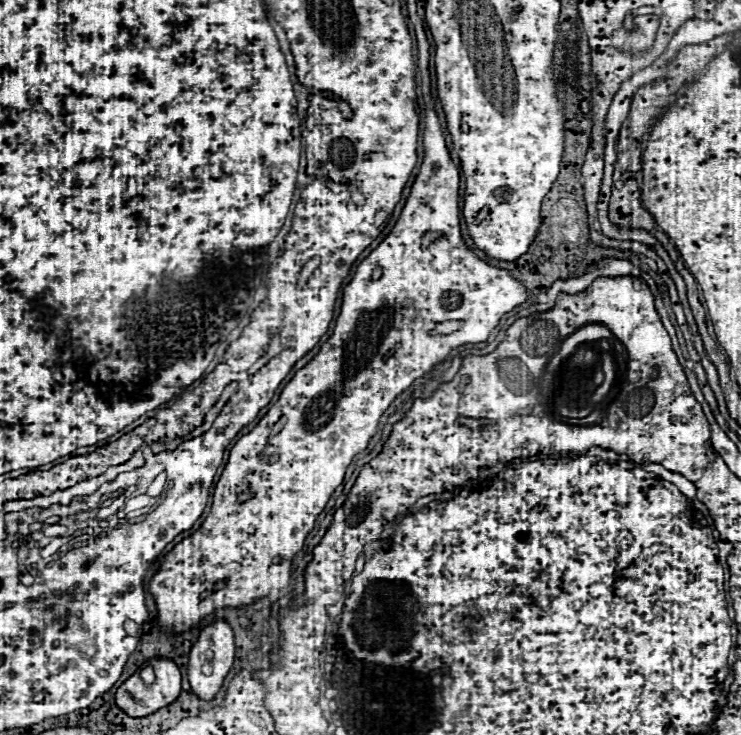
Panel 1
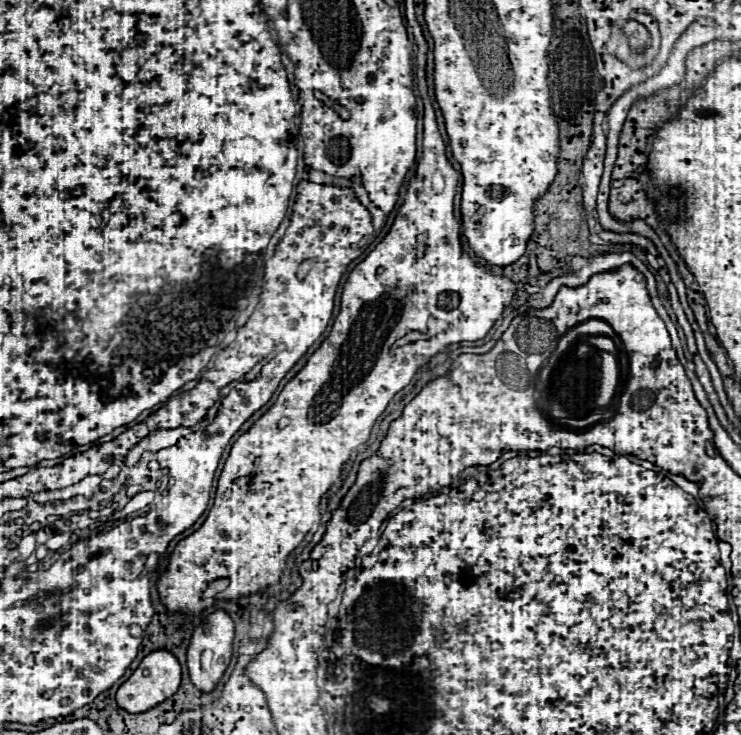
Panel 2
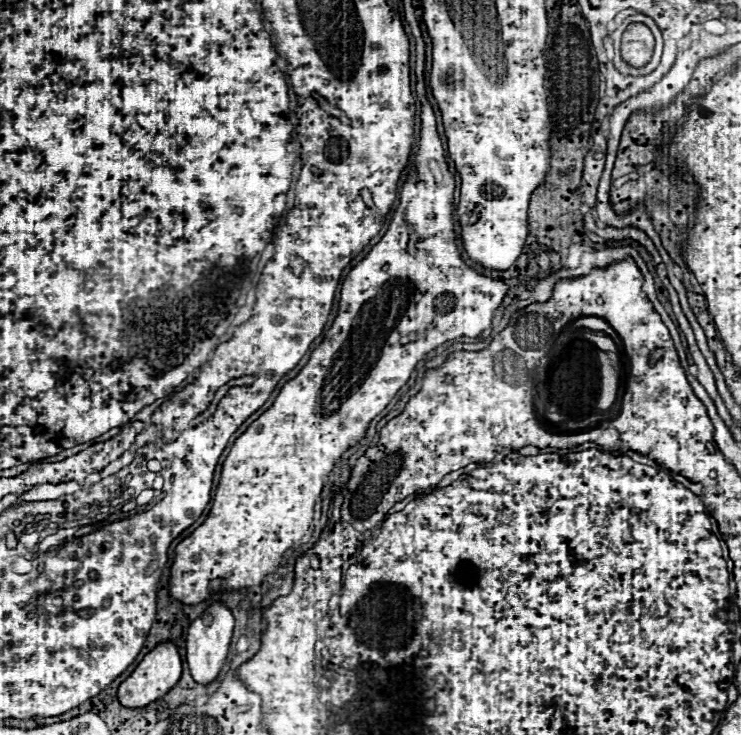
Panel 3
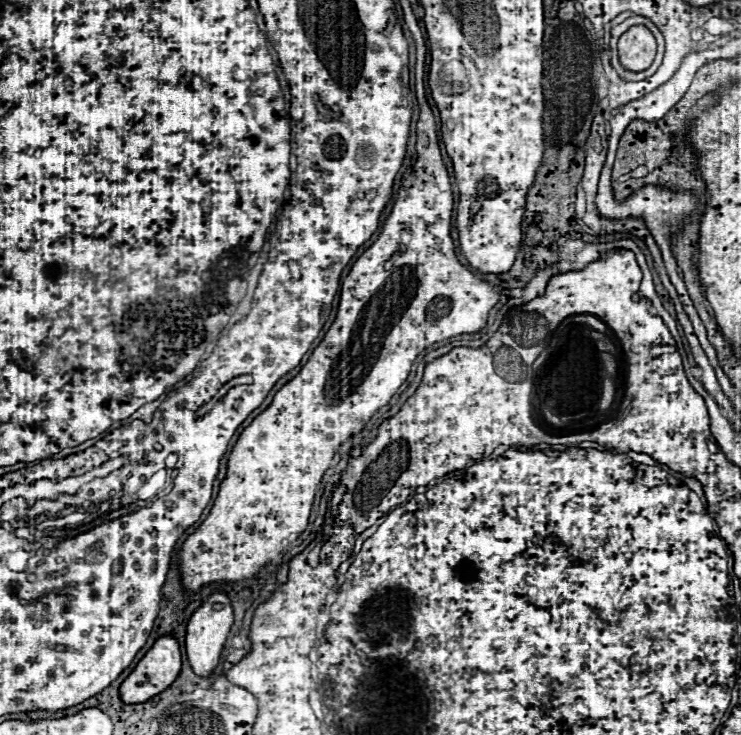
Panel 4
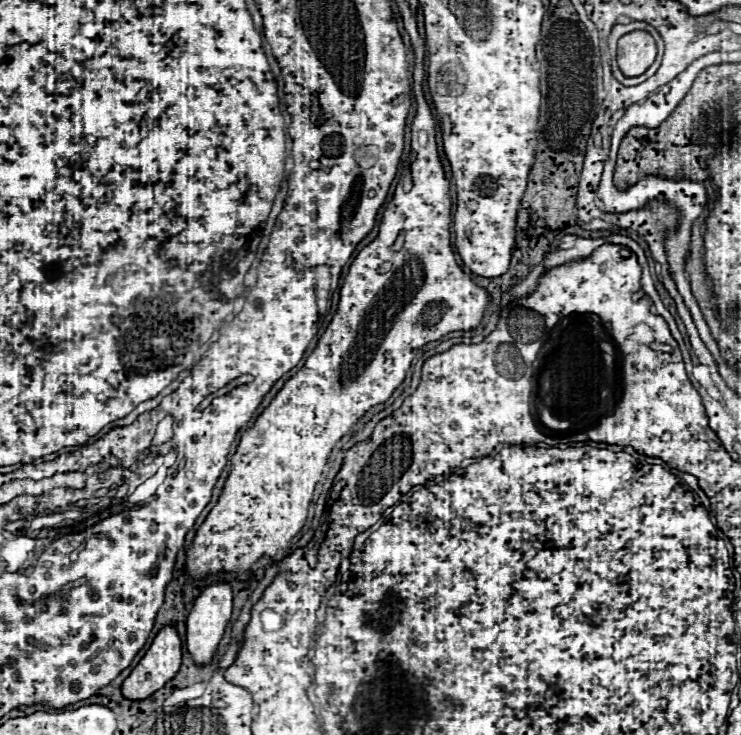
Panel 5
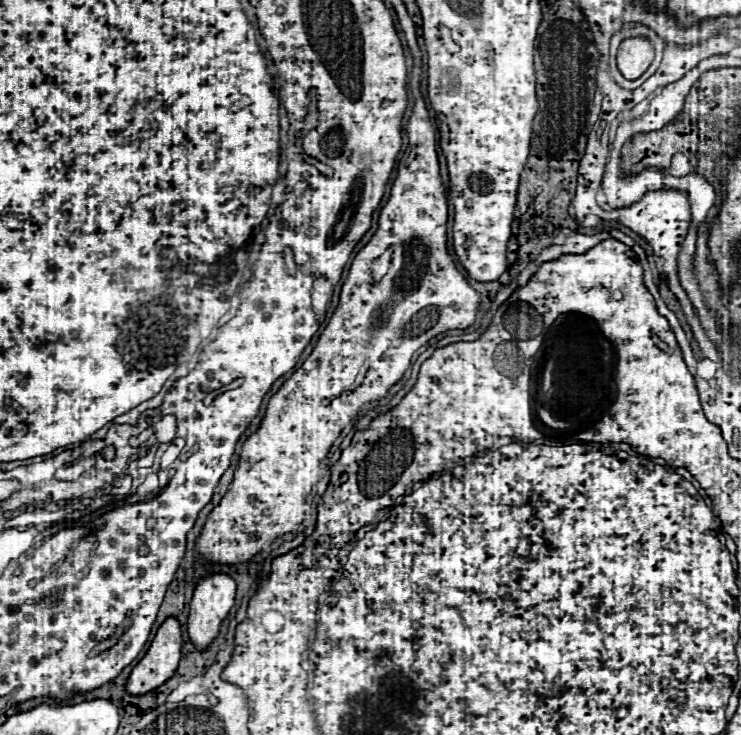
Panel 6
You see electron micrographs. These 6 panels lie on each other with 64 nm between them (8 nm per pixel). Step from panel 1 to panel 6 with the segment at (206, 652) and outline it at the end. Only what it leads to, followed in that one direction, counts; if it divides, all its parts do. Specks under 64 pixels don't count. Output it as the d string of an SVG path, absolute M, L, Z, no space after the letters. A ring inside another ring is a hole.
M218 572L200 578L188 616L188 634L198 648L206 648L218 636L222 620L234 606L234 594L236 582L228 574Z

